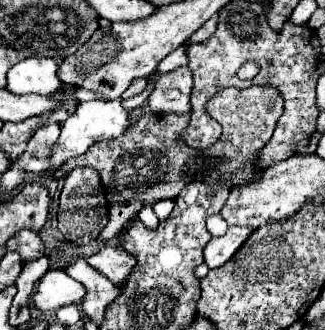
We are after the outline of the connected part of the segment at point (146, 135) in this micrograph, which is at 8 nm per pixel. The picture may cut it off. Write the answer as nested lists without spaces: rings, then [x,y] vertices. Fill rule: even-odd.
[[[251,86],[245,90],[223,88],[211,98],[207,110],[227,112],[227,118],[221,118],[223,136],[213,148],[197,150],[189,148],[181,140],[181,134],[189,124],[187,114],[147,114],[141,116],[123,136],[93,144],[85,154],[69,158],[61,166],[61,170],[57,168],[53,172],[55,180],[59,180],[73,168],[89,166],[97,170],[103,186],[127,186],[123,190],[105,190],[109,220],[97,238],[99,242],[111,242],[113,238],[117,238],[131,224],[131,220],[137,218],[141,208],[153,206],[157,200],[163,198],[175,198],[189,180],[223,180],[229,182],[229,188],[233,188],[257,178],[257,150],[267,144],[273,134],[273,126],[283,114],[283,100],[281,96],[277,96],[277,90],[269,86]]]

